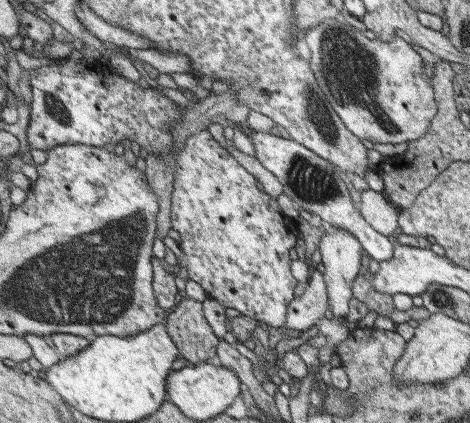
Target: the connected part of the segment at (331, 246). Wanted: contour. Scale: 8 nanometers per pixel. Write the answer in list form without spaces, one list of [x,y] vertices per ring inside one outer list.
[[[327,227],[327,231],[320,239],[320,254],[322,255],[323,272],[327,282],[331,312],[337,317],[345,318],[349,314],[349,303],[354,296],[353,285],[357,280],[359,270],[359,246],[357,237],[351,231],[339,227]]]

